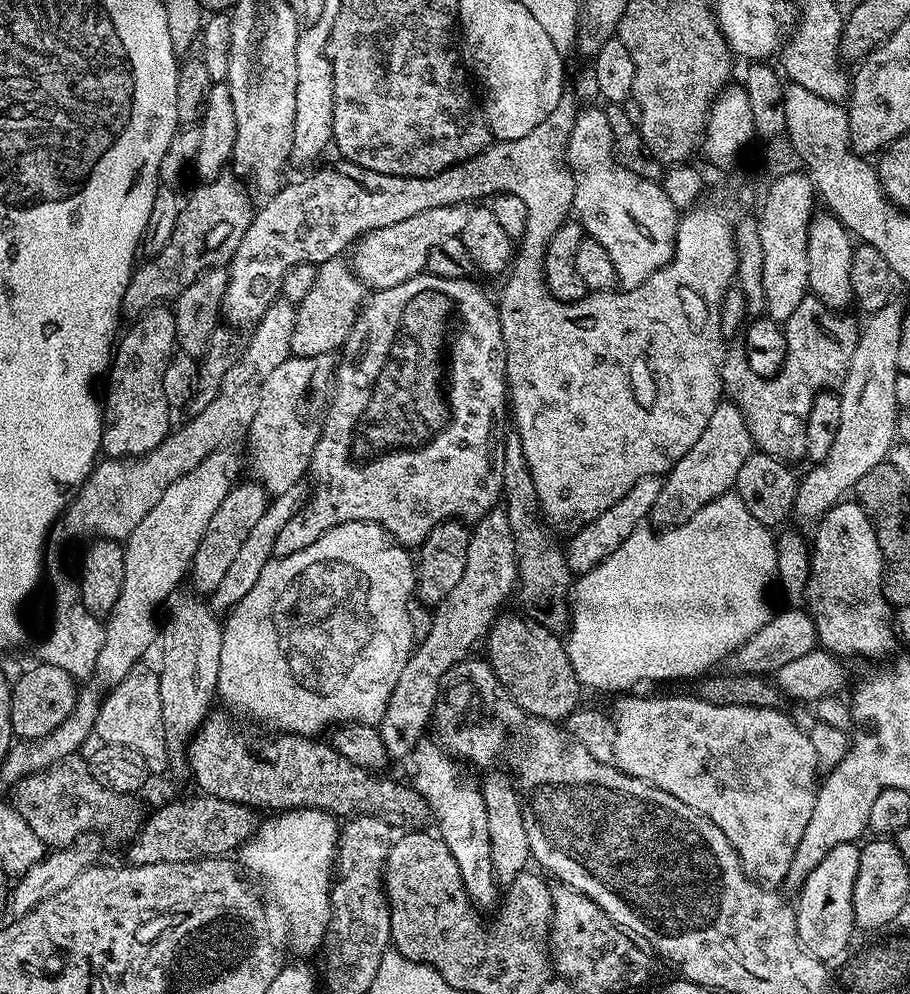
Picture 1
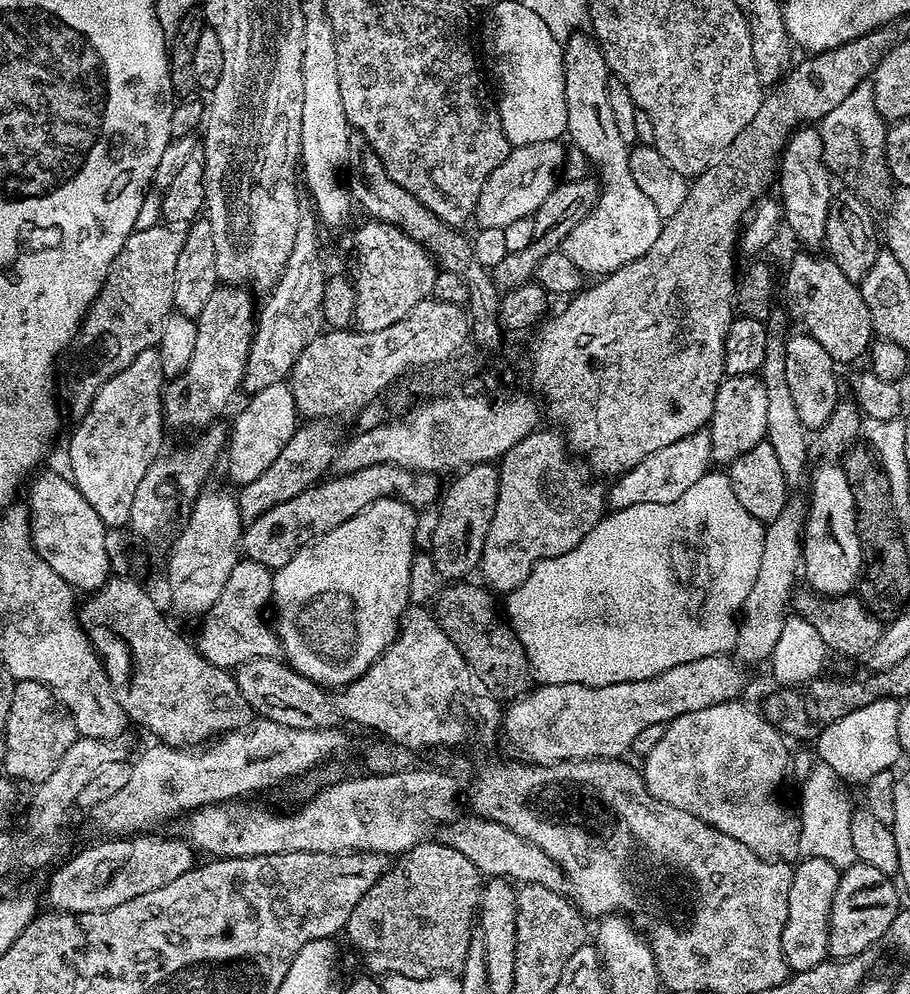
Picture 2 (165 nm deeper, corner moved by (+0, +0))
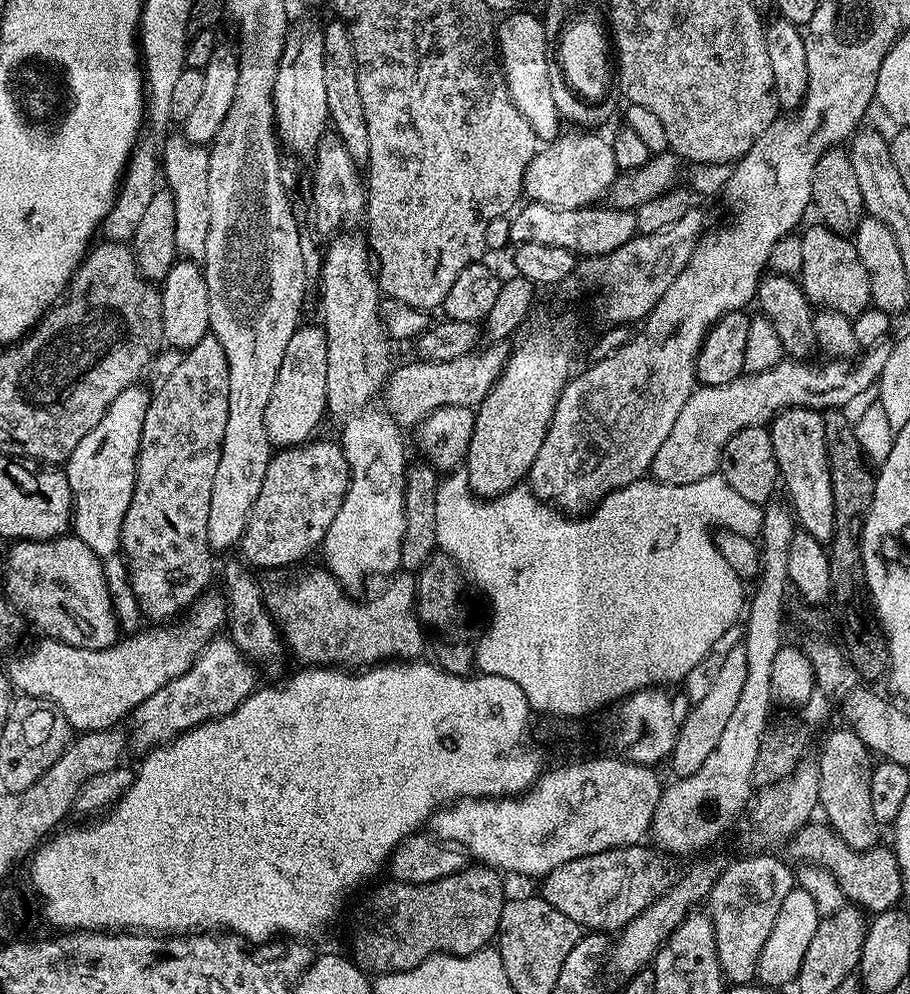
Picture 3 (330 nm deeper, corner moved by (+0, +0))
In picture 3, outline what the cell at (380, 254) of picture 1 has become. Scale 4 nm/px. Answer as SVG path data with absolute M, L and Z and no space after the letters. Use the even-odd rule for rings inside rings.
M572 130L569 136L557 135L547 146L541 147L530 166L526 166L523 195L537 200L540 203L537 205L562 212L575 212L595 205L592 203L615 185L618 169L611 143L588 132L591 131Z

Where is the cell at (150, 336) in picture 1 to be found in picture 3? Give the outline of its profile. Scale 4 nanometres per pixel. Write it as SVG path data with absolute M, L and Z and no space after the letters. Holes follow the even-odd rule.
M139 383L131 384L114 402L110 402L110 410L102 414L102 422L74 446L74 454L66 461L66 471L70 490L72 491L72 523L74 535L77 536L94 554L101 558L115 556L120 552L120 535L122 534L122 522L126 518L126 510L130 510L130 502L134 494L134 482L136 481L136 459L142 442L142 422L146 418L150 392L140 388Z

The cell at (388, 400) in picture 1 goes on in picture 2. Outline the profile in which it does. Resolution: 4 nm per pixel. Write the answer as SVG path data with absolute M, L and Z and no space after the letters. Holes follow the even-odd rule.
M376 464L356 473L333 475L332 480L328 479L321 479L286 502L278 502L278 506L251 521L242 532L243 555L275 570L286 566L286 562L290 562L298 550L313 544L318 537L334 530L334 526L342 526L342 522L354 518L354 514L383 496L403 500L414 509L424 510L435 505L442 492L442 484L436 481L438 479L433 473L412 471L394 464Z

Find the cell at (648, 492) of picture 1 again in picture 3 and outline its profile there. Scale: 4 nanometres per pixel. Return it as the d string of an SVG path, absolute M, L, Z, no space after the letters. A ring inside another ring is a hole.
M875 344L855 362L829 359L824 362L828 364L812 364L808 360L785 358L768 372L741 374L725 384L697 387L690 398L686 398L686 406L682 406L682 414L678 414L666 442L662 442L658 454L654 454L651 475L657 476L660 484L685 484L715 476L722 450L735 432L767 425L787 408L843 409L850 398L879 381L886 358L890 358L889 345Z

